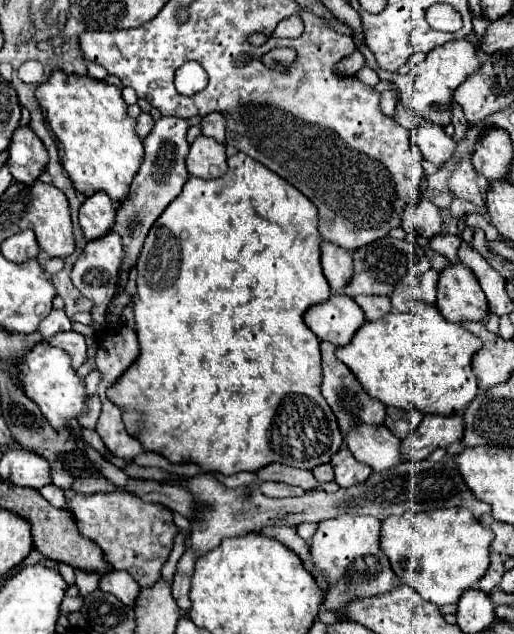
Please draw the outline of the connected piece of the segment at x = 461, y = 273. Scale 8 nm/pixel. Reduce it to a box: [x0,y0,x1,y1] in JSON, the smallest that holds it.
[437,262,487,322]

